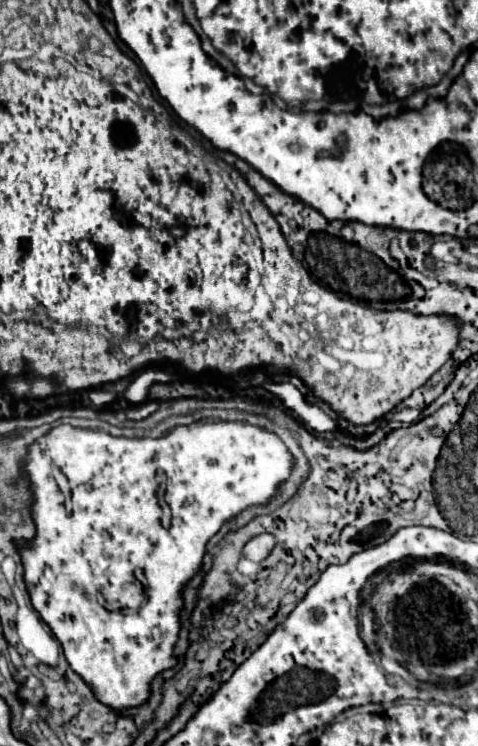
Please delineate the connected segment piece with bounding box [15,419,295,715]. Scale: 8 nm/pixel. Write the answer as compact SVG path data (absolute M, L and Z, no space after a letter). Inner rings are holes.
M199 419L193 421L189 425L177 425L175 429L171 429L167 435L159 437L159 439L149 439L149 437L113 437L107 431L101 429L81 429L81 427L73 427L69 423L61 423L57 427L53 427L47 435L39 438L35 443L31 443L27 447L27 455L23 461L23 467L19 471L21 477L29 477L31 483L31 491L33 491L33 503L31 503L31 519L37 527L37 533L33 539L29 541L15 541L15 547L21 555L21 563L23 563L23 577L25 577L25 585L31 597L31 603L35 607L35 611L41 615L41 619L51 627L53 635L59 639L65 659L69 661L69 665L73 667L73 671L77 671L77 675L81 675L81 679L85 679L85 683L89 683L89 687L93 687L93 695L97 695L97 699L101 699L101 703L105 703L107 707L111 707L113 711L117 711L119 715L123 715L129 709L137 709L143 703L149 701L151 695L151 681L177 665L177 657L175 657L175 645L179 641L179 631L181 631L181 621L179 621L179 613L185 609L185 597L183 597L183 587L187 581L191 581L203 565L203 555L205 555L205 547L209 543L209 539L213 535L219 533L219 529L233 521L241 511L245 511L251 505L269 505L271 499L279 493L281 485L291 477L291 471L295 467L295 457L291 455L291 451L287 449L287 445L271 431L259 427L259 425L249 425L247 421L209 421L209 419ZM55 467L63 473L65 483L61 483L61 487L69 487L69 491L61 491L53 471ZM155 467L163 469L163 481L167 485L165 489L165 501L173 513L173 521L171 527L165 529L161 525L161 509L157 505L155 499L155 487L159 485L159 479L155 479L153 471ZM67 477L71 477L73 481L79 483L69 483ZM141 567L145 577L147 577L147 589L143 589L143 585L139 583L139 579L135 577L135 569ZM101 597L105 599L107 607L101 607Z

